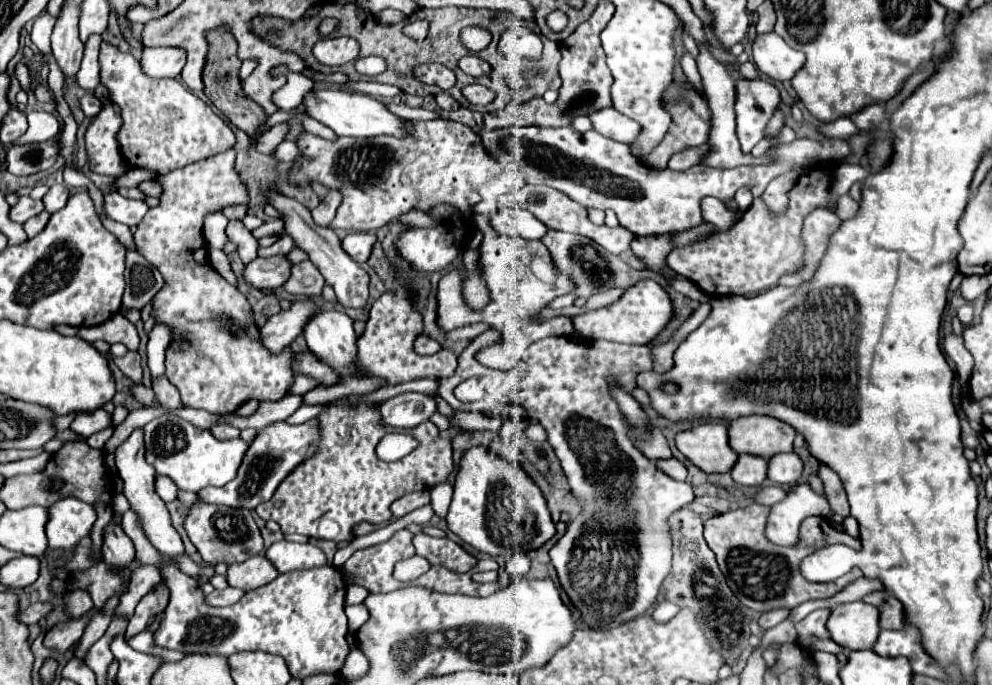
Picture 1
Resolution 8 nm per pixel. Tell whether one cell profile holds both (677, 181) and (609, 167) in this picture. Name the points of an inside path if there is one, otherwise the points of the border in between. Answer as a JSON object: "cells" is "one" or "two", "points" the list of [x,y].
{"cells":"one","points":[[638,177]]}

